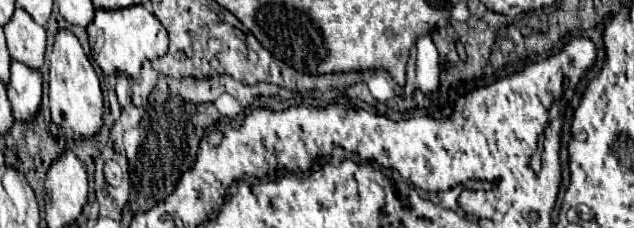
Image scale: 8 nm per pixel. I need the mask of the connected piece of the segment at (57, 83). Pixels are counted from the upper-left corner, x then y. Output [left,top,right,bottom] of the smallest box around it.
[50,29,102,137]

